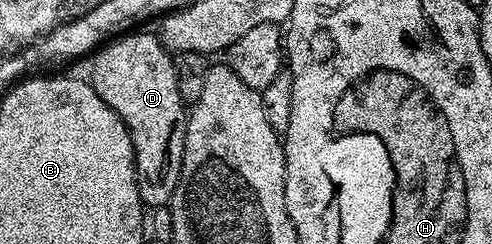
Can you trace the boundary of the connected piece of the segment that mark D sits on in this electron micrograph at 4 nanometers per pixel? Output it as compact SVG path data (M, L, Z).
M155 33L126 35L94 52L89 82L97 97L119 114L131 135L135 150L135 184L141 201L148 208L166 208L181 177L189 115L177 89L175 59L163 46L163 40Z

